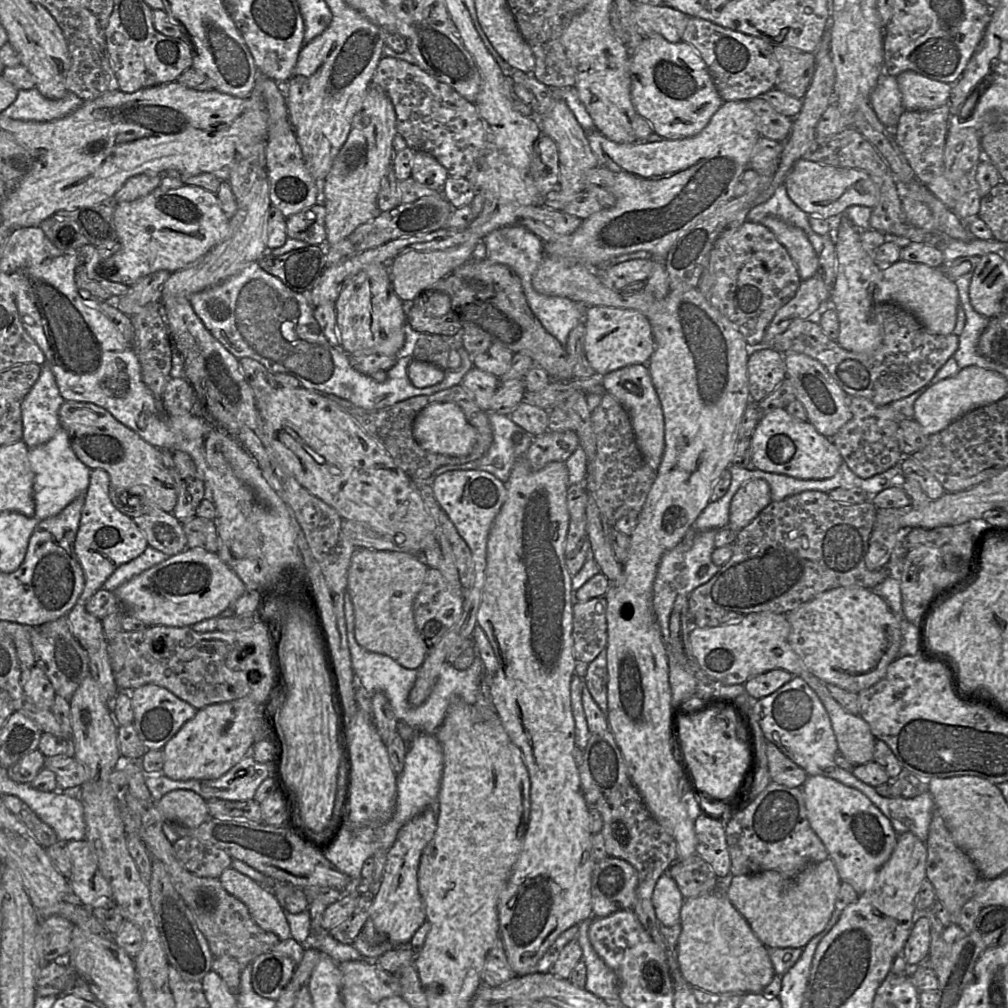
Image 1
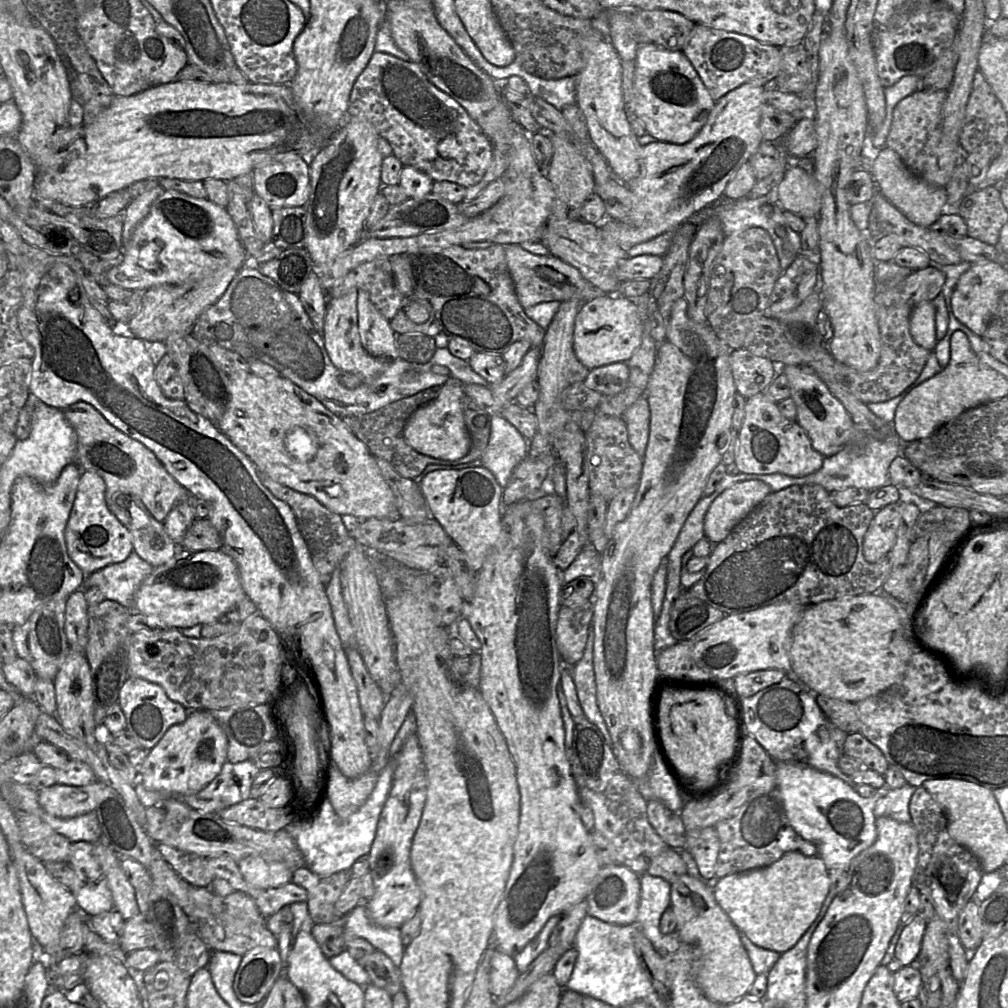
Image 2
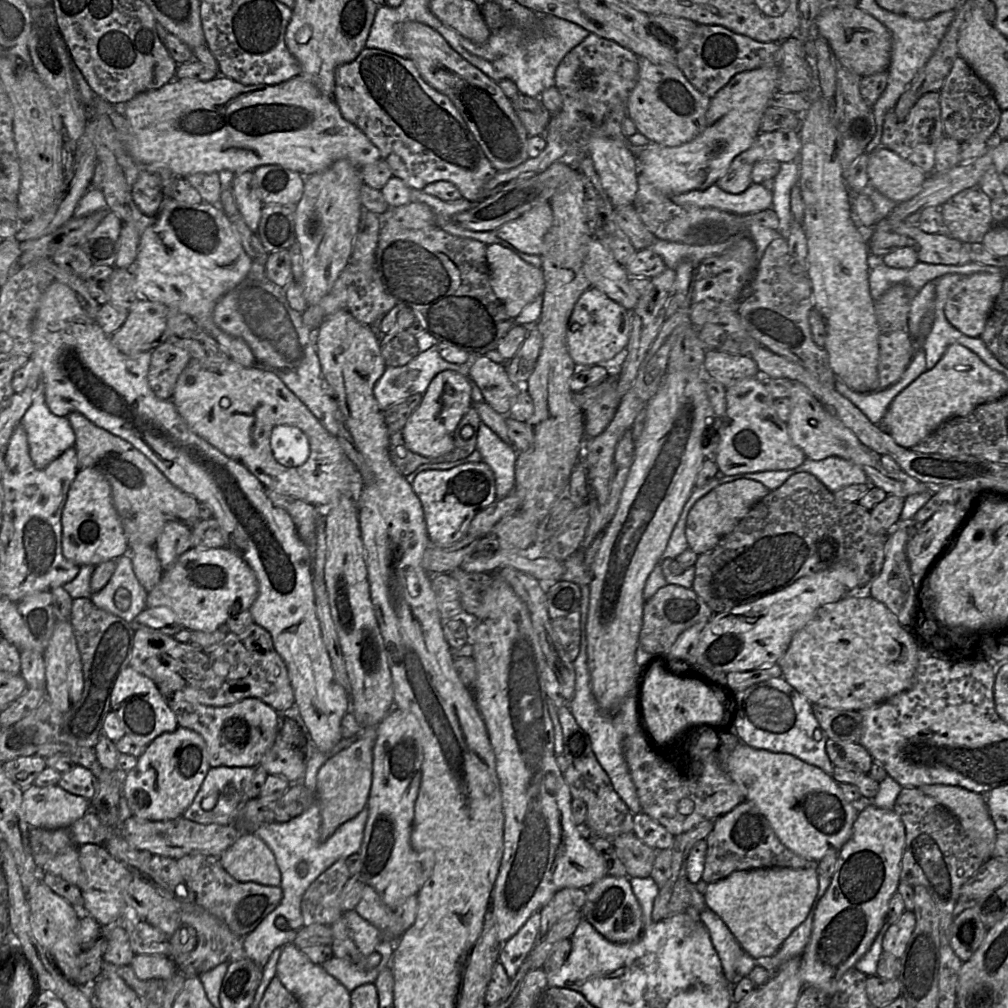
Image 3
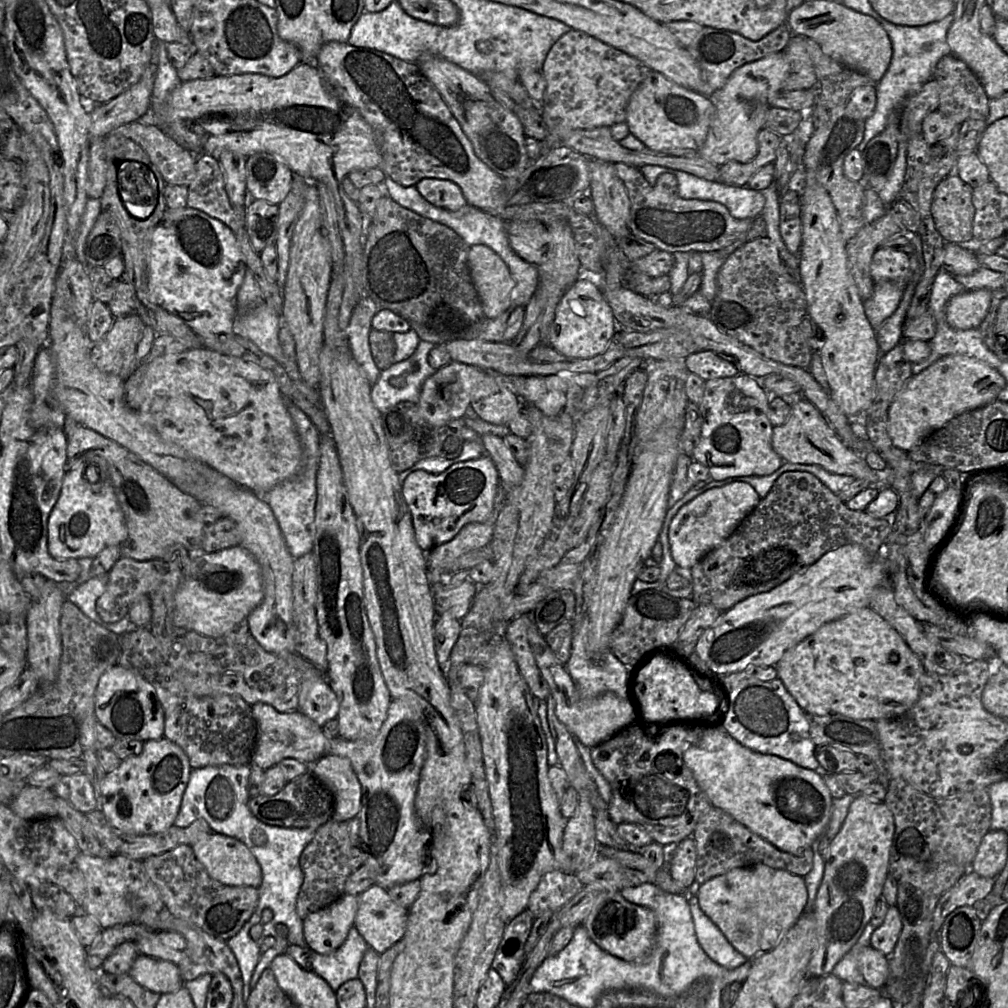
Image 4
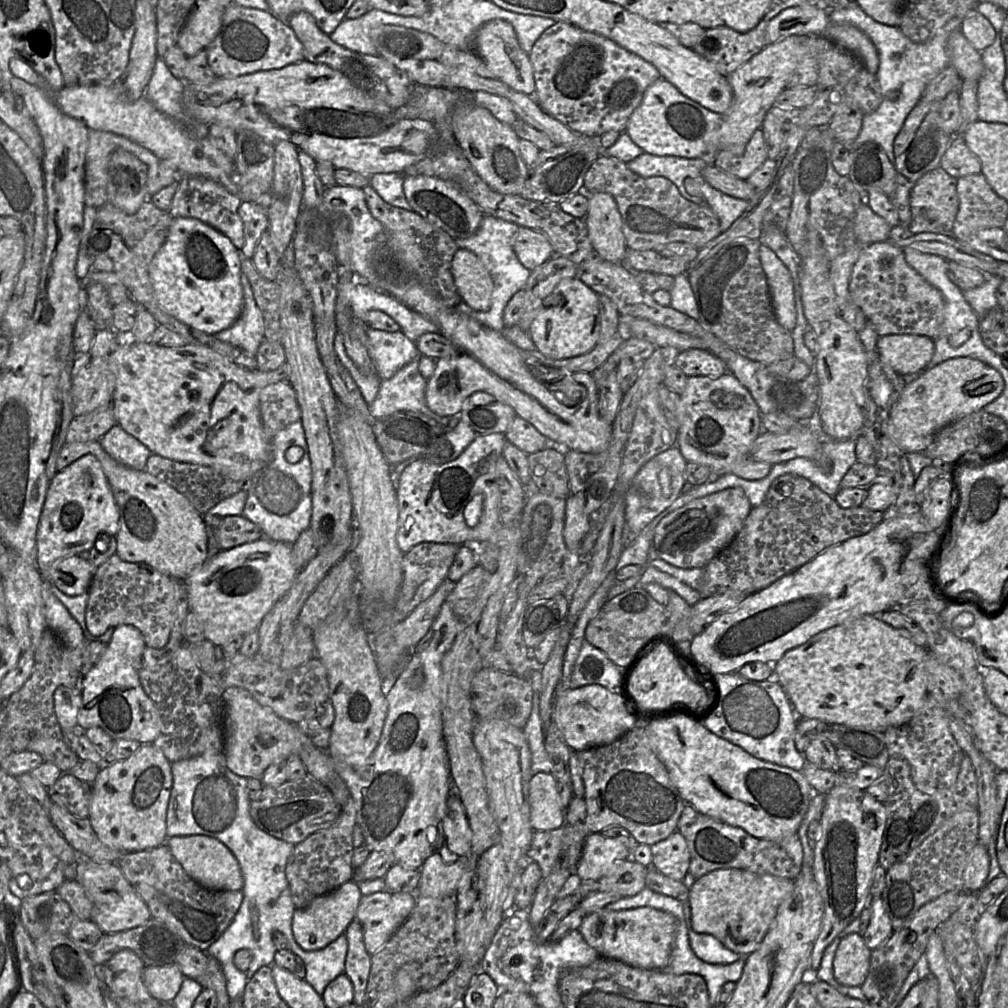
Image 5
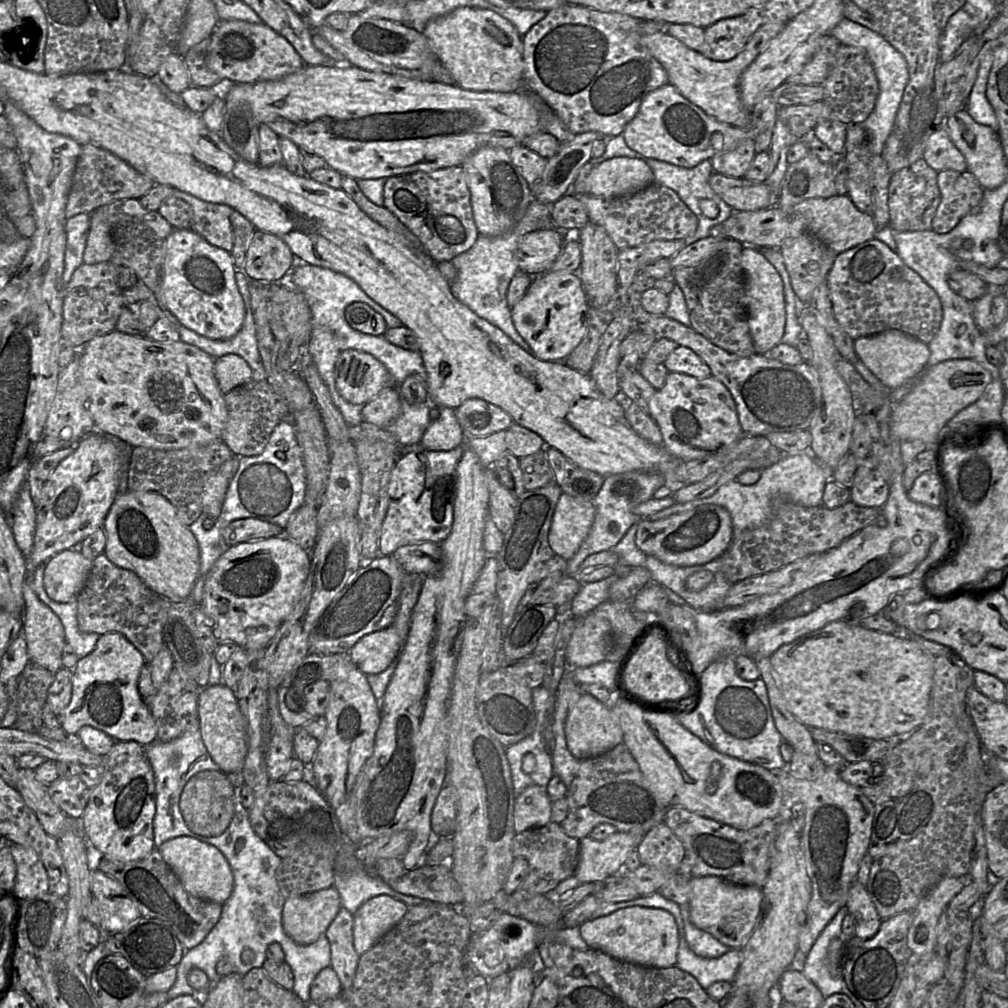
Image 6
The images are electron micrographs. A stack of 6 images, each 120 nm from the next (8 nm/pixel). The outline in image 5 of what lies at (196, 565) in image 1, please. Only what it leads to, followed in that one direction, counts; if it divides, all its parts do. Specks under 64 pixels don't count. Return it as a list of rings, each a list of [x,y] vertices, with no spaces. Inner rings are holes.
[[[268,537],[219,551],[185,580],[189,610],[201,622],[205,639],[215,646],[222,646],[235,636],[246,636],[257,630],[265,615],[293,585],[299,571],[294,564],[292,545]]]

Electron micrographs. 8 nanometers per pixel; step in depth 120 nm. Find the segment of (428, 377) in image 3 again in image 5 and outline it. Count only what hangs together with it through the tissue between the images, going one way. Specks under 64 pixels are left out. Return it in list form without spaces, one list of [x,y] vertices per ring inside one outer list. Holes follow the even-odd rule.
[[[420,358],[399,369],[390,379],[382,380],[375,400],[368,405],[369,414],[376,420],[395,412],[413,411],[426,415],[441,423],[449,417],[432,412],[425,401],[427,380],[419,373]]]

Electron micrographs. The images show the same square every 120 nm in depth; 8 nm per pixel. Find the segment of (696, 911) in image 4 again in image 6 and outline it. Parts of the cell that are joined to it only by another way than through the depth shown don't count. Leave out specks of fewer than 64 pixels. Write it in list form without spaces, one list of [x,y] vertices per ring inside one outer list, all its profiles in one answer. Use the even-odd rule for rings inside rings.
[[[689,903],[681,906],[681,914],[684,922],[686,941],[695,954],[705,958],[717,958],[730,949],[708,932],[692,924],[690,920]]]

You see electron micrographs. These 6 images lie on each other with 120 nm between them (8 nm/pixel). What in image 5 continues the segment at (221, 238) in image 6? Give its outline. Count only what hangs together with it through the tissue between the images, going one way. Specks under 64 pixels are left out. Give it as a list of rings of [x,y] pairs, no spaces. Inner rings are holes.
[[[202,176],[181,177],[168,212],[174,219],[198,219],[228,237],[240,250],[244,245],[243,222],[238,213],[242,202],[238,196],[231,194],[223,185],[212,179]]]

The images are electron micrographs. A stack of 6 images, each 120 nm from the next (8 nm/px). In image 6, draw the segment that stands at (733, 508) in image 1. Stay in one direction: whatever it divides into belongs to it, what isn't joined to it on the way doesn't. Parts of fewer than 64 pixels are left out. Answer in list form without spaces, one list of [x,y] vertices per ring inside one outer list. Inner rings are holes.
[[[716,504],[695,508],[658,521],[641,519],[636,532],[637,547],[647,556],[678,567],[702,565],[720,557],[731,545],[733,526],[729,511]]]

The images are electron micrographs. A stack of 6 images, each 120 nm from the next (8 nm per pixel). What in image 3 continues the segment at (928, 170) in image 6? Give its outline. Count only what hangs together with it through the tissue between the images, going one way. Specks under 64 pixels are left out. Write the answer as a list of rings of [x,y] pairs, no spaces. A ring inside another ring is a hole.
[[[979,187],[965,189],[939,207],[945,233],[964,243],[982,243],[985,234],[994,226],[991,214],[991,198]]]

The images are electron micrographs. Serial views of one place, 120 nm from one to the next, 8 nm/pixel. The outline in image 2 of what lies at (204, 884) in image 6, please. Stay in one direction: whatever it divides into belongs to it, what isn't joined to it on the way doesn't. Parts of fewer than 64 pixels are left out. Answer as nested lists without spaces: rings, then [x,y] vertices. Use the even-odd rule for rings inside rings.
[[[259,855],[247,856],[237,864],[246,883],[255,888],[278,888],[292,880],[293,873],[285,864]]]

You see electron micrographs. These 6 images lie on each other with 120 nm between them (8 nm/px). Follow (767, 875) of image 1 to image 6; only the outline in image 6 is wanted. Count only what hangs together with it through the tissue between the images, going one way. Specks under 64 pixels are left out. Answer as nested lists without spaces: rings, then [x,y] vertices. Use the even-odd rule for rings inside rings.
[[[712,875],[692,878],[690,920],[730,949],[741,949],[757,925],[762,899],[763,892],[759,887],[736,885]]]

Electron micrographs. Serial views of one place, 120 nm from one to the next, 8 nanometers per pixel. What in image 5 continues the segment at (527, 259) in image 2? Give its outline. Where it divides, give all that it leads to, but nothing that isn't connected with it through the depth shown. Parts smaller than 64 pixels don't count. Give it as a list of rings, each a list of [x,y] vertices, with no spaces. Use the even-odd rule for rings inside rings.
[[[459,249],[453,257],[451,272],[463,308],[488,311],[494,284],[481,260],[473,252]]]

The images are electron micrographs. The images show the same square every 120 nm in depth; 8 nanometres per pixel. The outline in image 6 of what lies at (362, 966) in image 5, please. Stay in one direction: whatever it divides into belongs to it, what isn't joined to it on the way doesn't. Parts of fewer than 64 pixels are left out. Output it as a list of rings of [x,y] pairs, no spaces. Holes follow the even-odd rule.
[[[341,907],[324,933],[331,947],[330,967],[337,973],[344,989],[352,986],[360,954],[354,948],[354,915]]]

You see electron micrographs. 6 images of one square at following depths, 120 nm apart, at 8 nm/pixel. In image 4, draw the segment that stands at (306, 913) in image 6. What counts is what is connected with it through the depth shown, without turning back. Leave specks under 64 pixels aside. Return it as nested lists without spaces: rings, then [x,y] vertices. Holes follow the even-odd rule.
[[[344,893],[330,905],[303,919],[305,944],[313,952],[330,954],[346,940],[358,909],[358,897]]]

